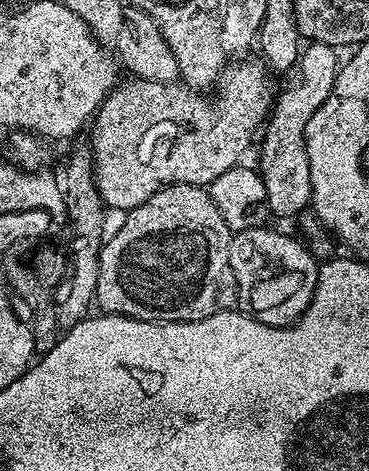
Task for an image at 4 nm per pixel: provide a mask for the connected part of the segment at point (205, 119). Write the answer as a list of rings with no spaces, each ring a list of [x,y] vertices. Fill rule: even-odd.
[[[249,58],[230,63],[222,72],[212,93],[213,100],[208,100],[204,91],[181,82],[168,84],[129,78],[126,84],[125,81],[118,83],[91,121],[93,177],[106,208],[130,212],[147,202],[161,188],[179,183],[207,186],[219,178],[219,174],[242,163],[241,155],[252,146],[253,139],[255,144],[275,103],[274,77],[270,69],[260,59],[245,59]]]

